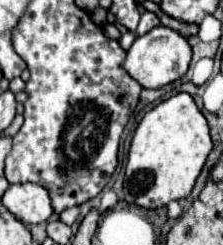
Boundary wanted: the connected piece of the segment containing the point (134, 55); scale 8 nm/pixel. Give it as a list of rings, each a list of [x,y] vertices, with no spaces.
[[[157,26],[145,36],[137,36],[133,46],[127,52],[127,58],[123,62],[123,68],[143,86],[143,88],[161,88],[165,84],[171,84],[179,80],[191,62],[191,46],[187,44],[187,38],[177,34],[171,28]]]

